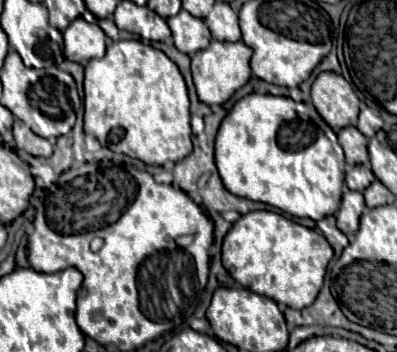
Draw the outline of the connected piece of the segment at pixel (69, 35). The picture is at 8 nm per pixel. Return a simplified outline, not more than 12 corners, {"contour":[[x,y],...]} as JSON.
{"contour":[[85,18],[63,32],[64,55],[87,64],[105,54],[105,32]]}

